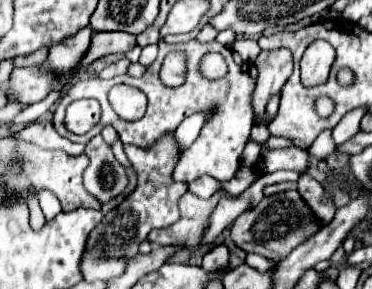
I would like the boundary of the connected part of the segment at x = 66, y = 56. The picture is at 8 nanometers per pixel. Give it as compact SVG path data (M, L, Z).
M83 27L83 31L77 31L75 35L71 35L71 39L65 39L63 43L51 47L43 67L57 73L73 73L73 69L81 61L81 55L89 49L89 41L91 27Z

